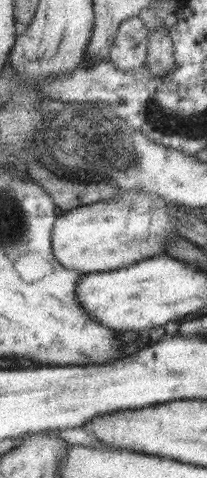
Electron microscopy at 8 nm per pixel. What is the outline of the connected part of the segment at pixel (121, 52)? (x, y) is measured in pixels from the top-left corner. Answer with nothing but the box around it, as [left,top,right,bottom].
[109,16,149,72]

